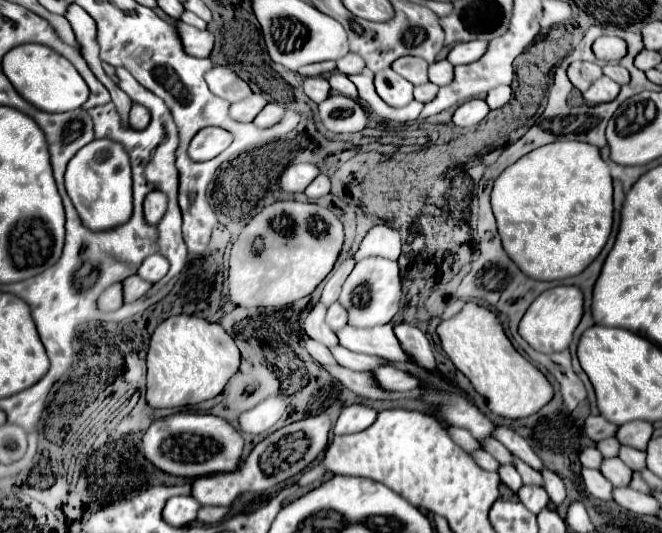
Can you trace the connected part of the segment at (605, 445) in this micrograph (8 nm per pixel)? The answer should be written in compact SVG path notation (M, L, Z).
M606 438L606 440L600 440L598 442L598 450L602 452L604 458L614 458L614 456L618 456L620 444L618 444L616 438Z

